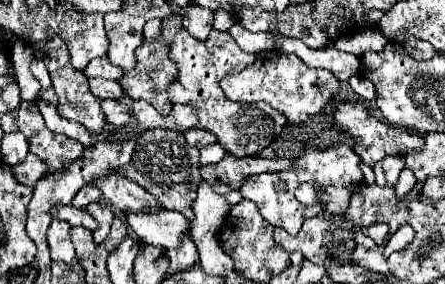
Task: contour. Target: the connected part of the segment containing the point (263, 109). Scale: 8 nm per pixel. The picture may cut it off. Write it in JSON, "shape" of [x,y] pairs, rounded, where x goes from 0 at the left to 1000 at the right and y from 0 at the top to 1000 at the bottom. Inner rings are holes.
{"shape":[[[404,106],[382,162],[382,204],[400,218],[400,275],[378,303],[387,366],[427,366],[445,394],[449,451],[476,465],[494,514],[521,549],[548,556],[593,528],[620,479],[629,479],[643,415],[607,366],[535,366],[499,331],[494,282],[512,261],[539,261],[571,218],[571,190],[539,176],[512,113],[476,106],[463,141],[440,141],[422,106]]]}

